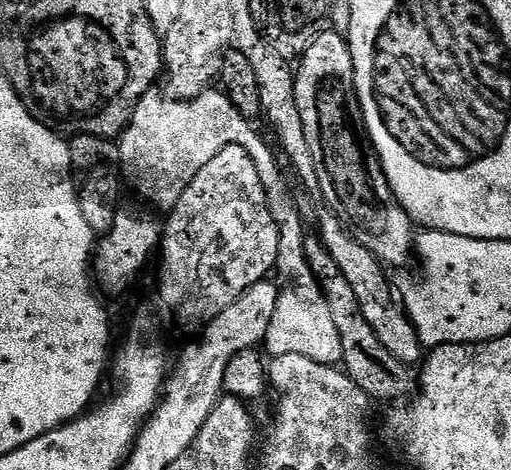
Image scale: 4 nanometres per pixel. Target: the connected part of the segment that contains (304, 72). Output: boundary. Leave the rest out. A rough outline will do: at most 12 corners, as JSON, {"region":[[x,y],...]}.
{"region":[[348,39],[293,81],[325,204],[382,264],[415,225],[363,130]]}

